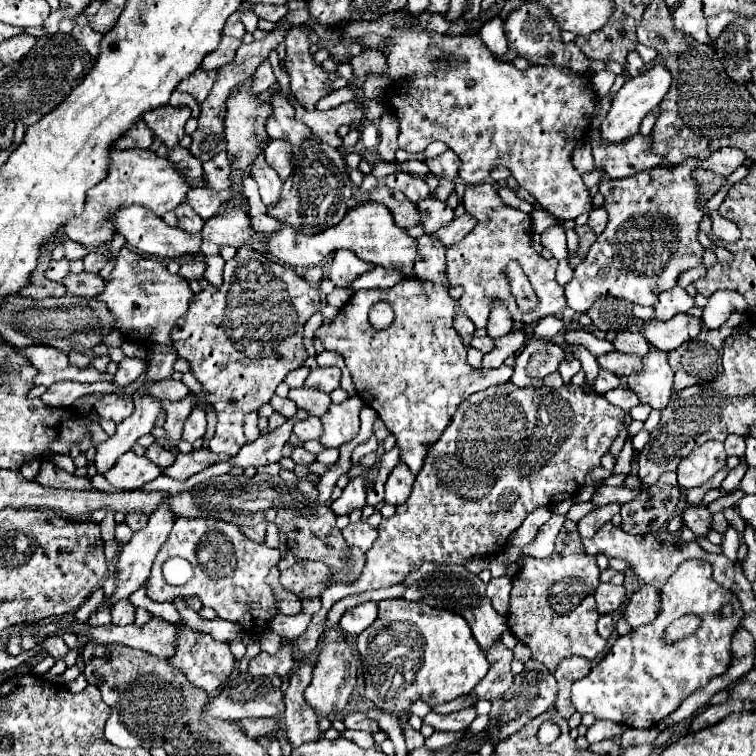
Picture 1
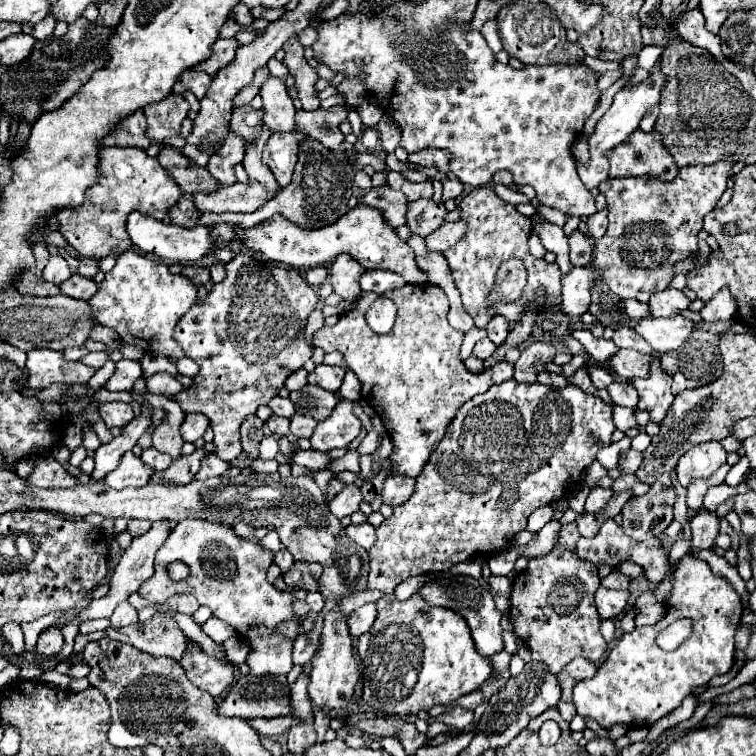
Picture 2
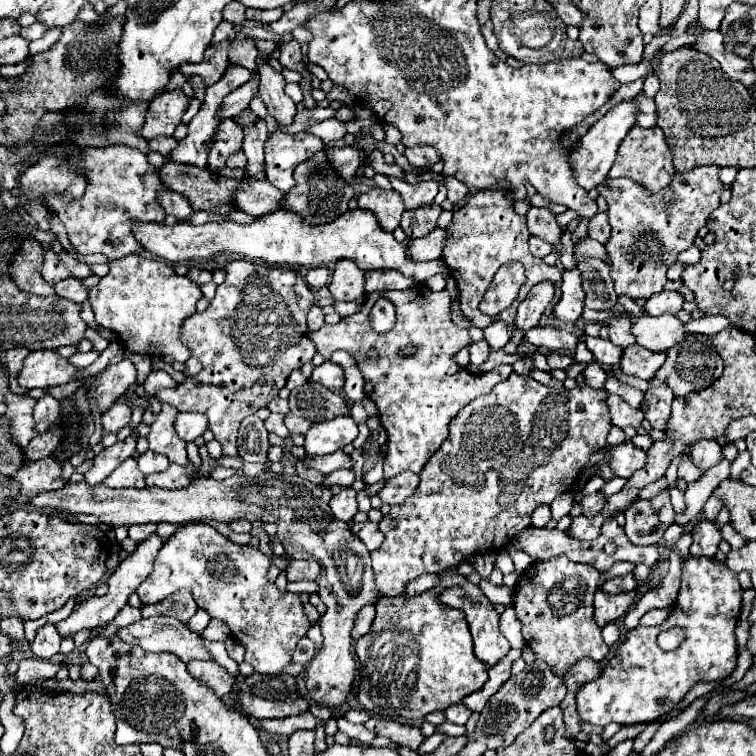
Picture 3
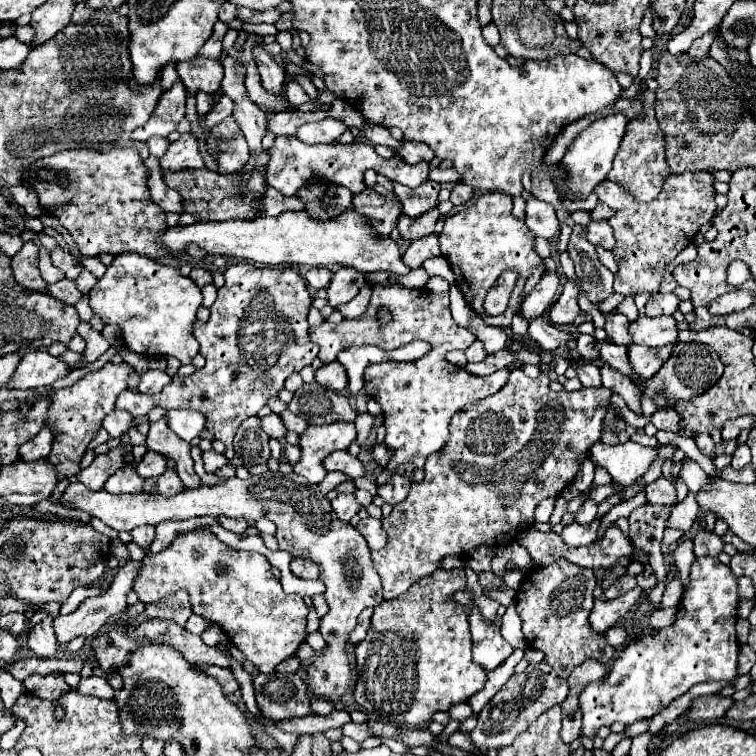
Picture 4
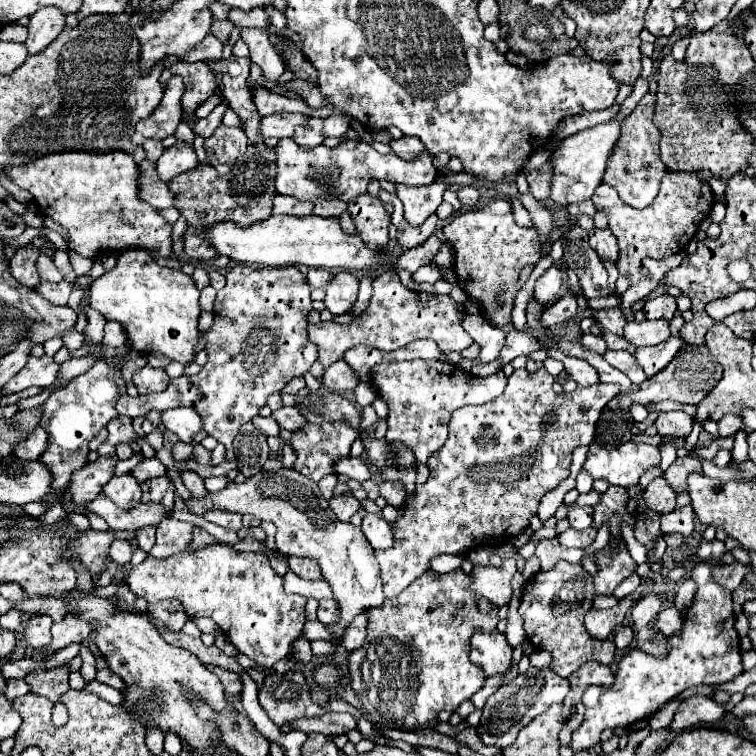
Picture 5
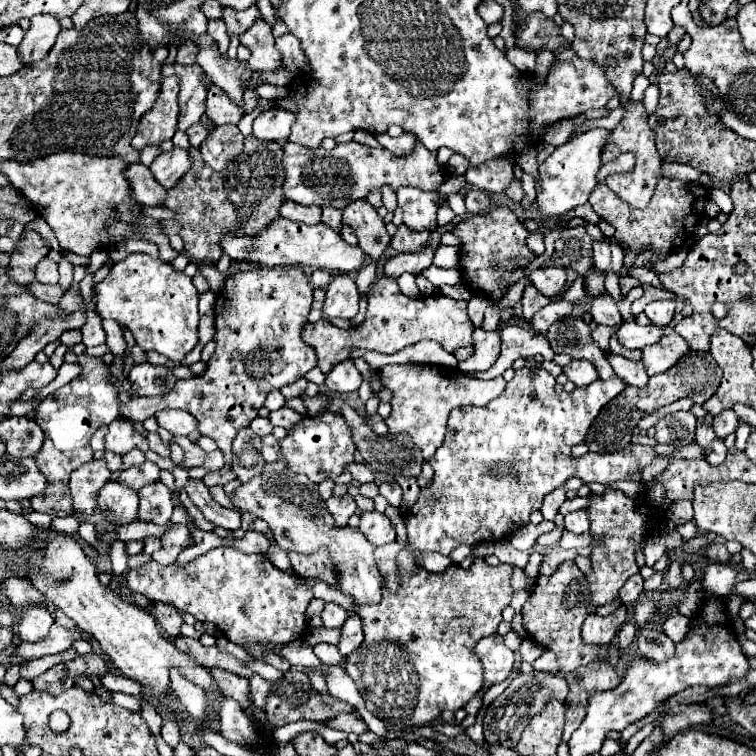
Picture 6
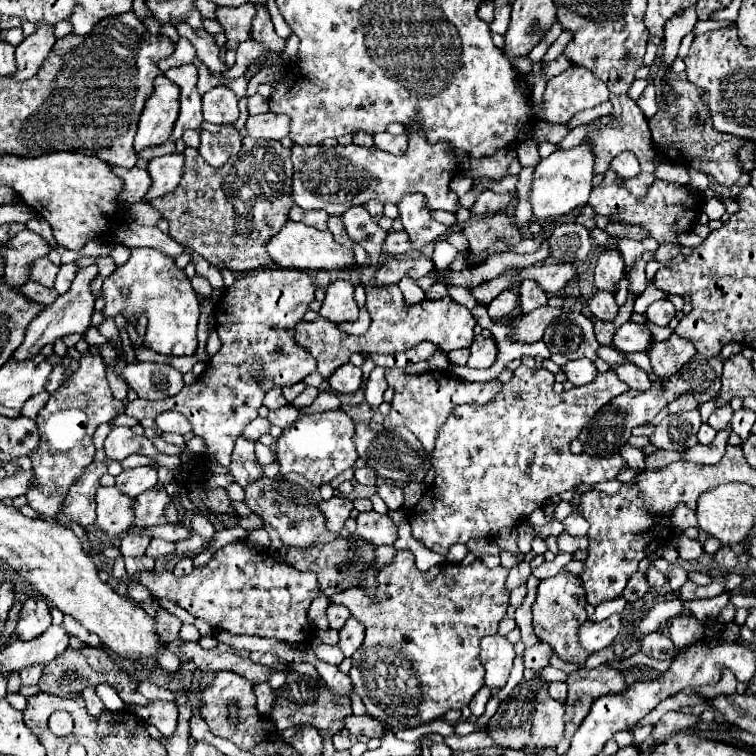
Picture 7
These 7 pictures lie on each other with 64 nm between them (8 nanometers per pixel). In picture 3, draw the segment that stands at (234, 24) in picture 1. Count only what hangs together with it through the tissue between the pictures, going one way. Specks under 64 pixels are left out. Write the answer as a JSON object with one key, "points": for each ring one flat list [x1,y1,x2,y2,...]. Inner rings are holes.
{"points":[[224,20,222,21,214,32,214,38,212,38,212,42,210,44,218,44,218,42,222,42,222,40,226,40,228,34,232,32,232,28,234,28,233,24]]}

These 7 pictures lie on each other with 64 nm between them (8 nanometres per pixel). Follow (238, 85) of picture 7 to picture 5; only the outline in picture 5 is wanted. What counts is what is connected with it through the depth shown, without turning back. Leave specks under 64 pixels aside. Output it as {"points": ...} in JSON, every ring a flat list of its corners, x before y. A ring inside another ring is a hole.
{"points":[[248,28,240,32,240,38,250,48,250,60,258,64,264,76,276,82,284,72,284,62,274,44,270,42,270,34,266,28]]}

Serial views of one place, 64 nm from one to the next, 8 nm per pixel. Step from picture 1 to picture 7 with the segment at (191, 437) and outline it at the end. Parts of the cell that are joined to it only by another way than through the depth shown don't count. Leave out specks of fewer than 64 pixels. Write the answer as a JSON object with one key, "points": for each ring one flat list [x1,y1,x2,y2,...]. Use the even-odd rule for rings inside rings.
{"points":[[164,412,156,418,156,428,160,432,176,432,176,434,188,434,192,426,188,424,188,418,180,412]]}

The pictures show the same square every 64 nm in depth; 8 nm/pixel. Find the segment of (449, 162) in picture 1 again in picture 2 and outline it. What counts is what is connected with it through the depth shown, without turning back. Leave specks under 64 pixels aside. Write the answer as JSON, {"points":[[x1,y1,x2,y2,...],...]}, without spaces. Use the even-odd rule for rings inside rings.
{"points":[[426,148,426,150,420,150,420,152,412,152,408,154,408,162,410,164,416,164,416,166,436,166,440,172,448,174,448,152,442,152,438,148]]}

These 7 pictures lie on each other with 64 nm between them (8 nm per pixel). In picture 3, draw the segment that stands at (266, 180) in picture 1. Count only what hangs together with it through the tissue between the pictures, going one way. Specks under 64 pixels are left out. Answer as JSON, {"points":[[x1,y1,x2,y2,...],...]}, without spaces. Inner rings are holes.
{"points":[[256,118,250,126,244,126,244,142,242,148,246,152,248,164,246,170,254,172,254,176,258,176,258,180,266,180,264,176,264,142,266,142,268,130,266,130,266,122]]}

